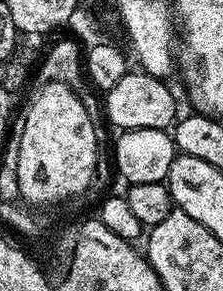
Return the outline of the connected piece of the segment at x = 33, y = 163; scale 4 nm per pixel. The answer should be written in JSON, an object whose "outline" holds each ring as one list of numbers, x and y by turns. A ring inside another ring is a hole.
{"outline":[[45,83,42,91,33,99,29,112,25,115,25,124,21,127,21,140,16,140,19,151,18,192,26,202,45,209,48,203,61,203,64,199,73,199,81,195,93,183,93,174,97,171,97,126,87,113,83,101,67,85]]}

